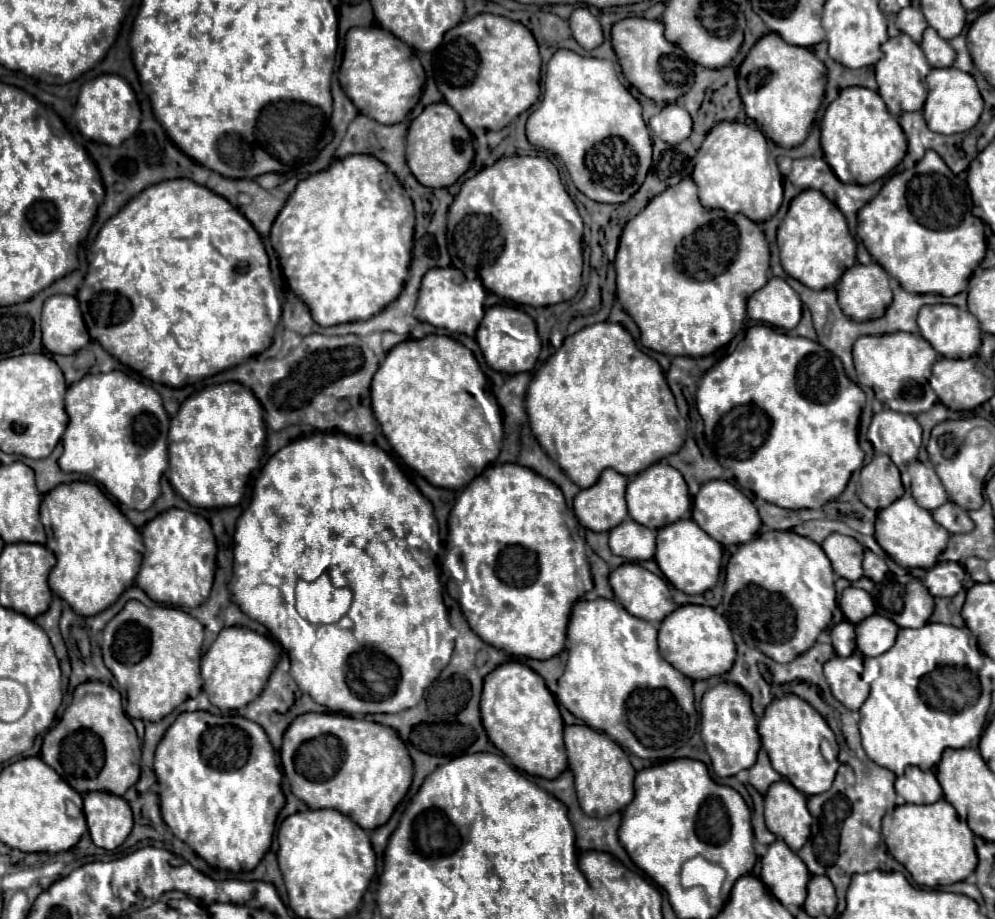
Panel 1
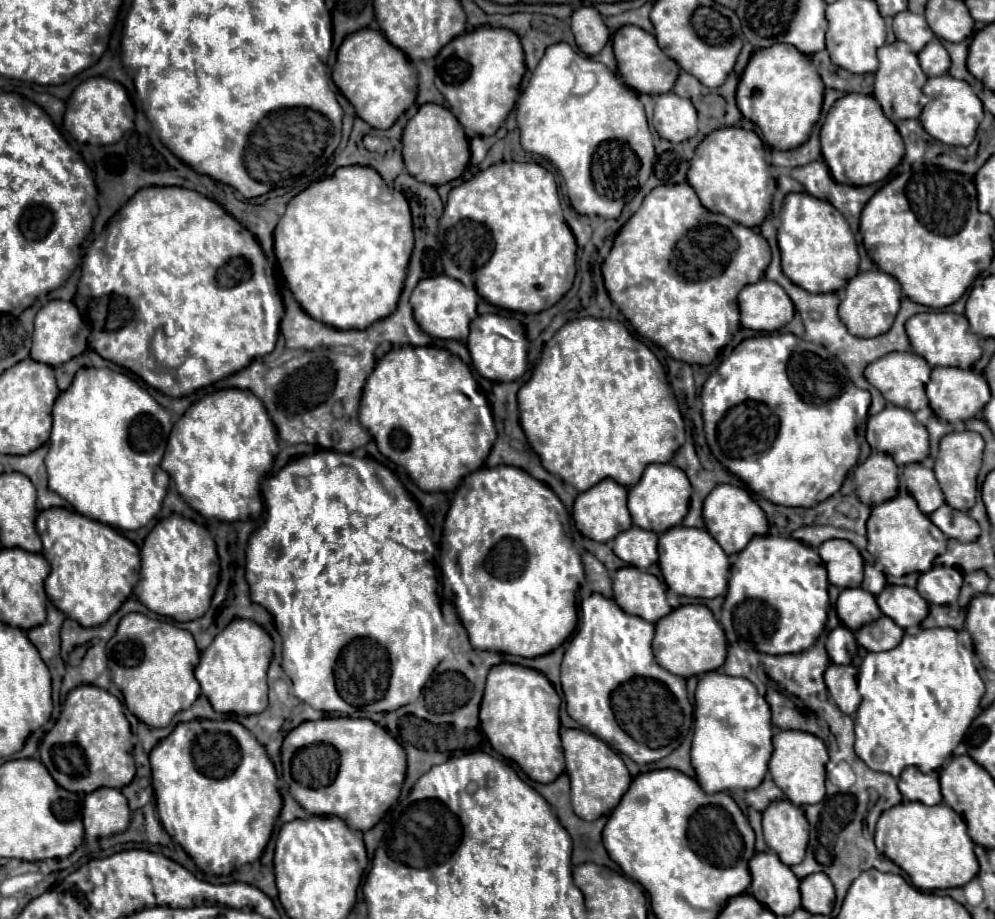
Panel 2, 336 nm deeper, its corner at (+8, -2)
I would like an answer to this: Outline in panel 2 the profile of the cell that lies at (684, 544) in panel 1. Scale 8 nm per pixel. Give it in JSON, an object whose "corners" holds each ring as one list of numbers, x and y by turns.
{"corners":[[675,526,659,536,659,568,671,592,691,598,717,598,727,590,729,558,707,530]]}

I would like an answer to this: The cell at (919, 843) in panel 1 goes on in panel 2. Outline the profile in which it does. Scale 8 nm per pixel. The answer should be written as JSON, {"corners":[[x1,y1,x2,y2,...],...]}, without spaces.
{"corners":[[901,802,885,810,875,828,875,844,877,850,905,870,911,882,921,890,965,886,979,870,973,852,975,844,967,836,965,820,947,804,925,806,921,802]]}

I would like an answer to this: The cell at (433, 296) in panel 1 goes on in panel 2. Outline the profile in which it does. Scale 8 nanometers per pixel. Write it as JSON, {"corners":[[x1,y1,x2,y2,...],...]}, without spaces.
{"corners":[[439,274,433,278,423,278,413,290,413,296,409,302,413,308,415,322,425,334,433,338,443,338,443,340,465,342,469,336,469,322,477,316,477,300,479,296,473,288,467,288,459,280]]}

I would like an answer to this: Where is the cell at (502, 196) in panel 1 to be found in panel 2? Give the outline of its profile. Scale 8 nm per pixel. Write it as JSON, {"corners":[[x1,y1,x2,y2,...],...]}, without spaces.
{"corners":[[499,162,449,192,437,238,463,272,475,276,475,290,493,306,537,314,557,304,575,278,575,236,565,224,557,184,549,170,535,162]]}

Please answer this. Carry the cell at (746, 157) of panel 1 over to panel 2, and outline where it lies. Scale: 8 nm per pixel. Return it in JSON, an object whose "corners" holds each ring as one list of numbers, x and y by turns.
{"corners":[[719,128,713,130,697,146,690,161,687,182,695,188,701,204,709,212,723,214,747,228,757,228,771,210,776,181,769,174,765,148,759,136,743,128]]}

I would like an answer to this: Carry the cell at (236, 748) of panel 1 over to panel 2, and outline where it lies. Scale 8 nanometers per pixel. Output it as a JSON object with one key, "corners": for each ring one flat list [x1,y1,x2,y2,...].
{"corners":[[193,720,193,722,183,722,183,724,177,724,175,730,165,738,161,740,153,750,151,750,151,770,155,770,155,804,157,804,157,812,159,812,159,818,161,818,161,824,163,828,167,830,167,834,181,844,181,848,195,860,195,864,208,875,227,876,231,874,231,870,235,868,241,868,243,864,251,864,255,862,269,838,271,838,271,832,273,832,273,824,275,824,275,818,279,816,281,812,281,796,279,796,279,790,277,790,277,774,275,774,275,768,265,752,265,748,257,742,257,738,239,722,235,720,219,720,219,722,213,722,213,720]]}

